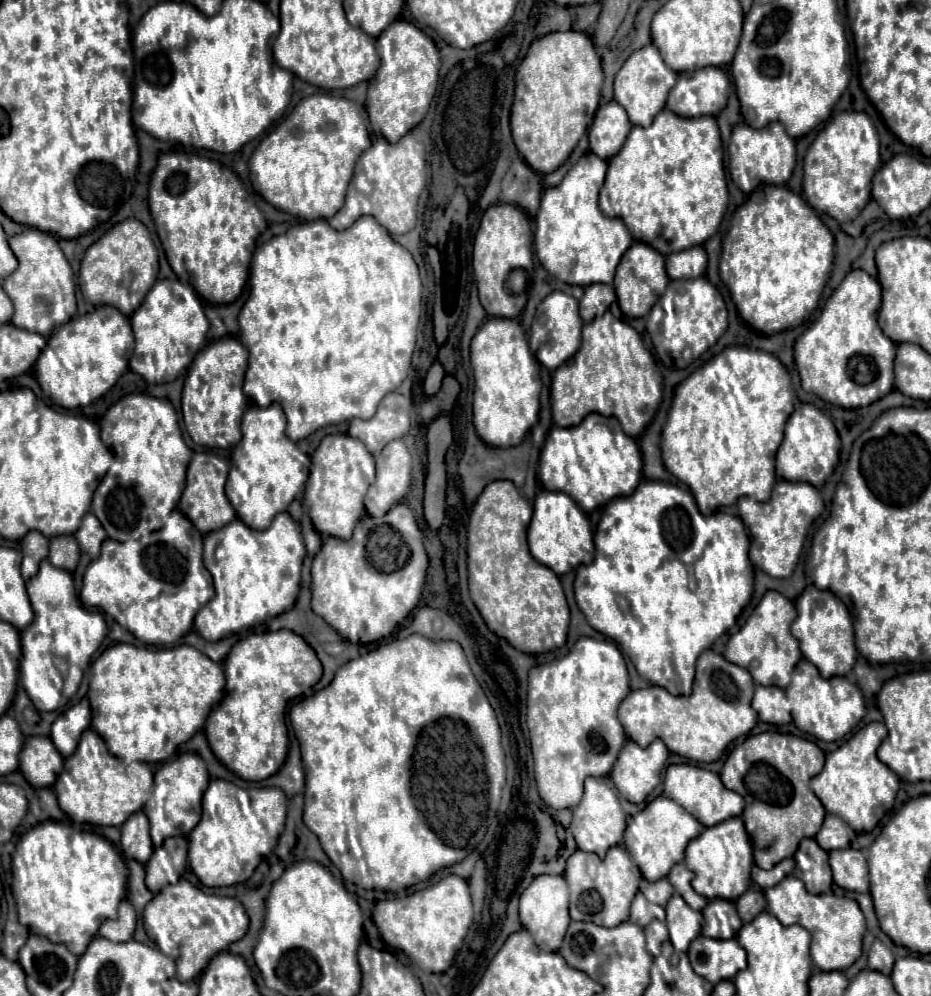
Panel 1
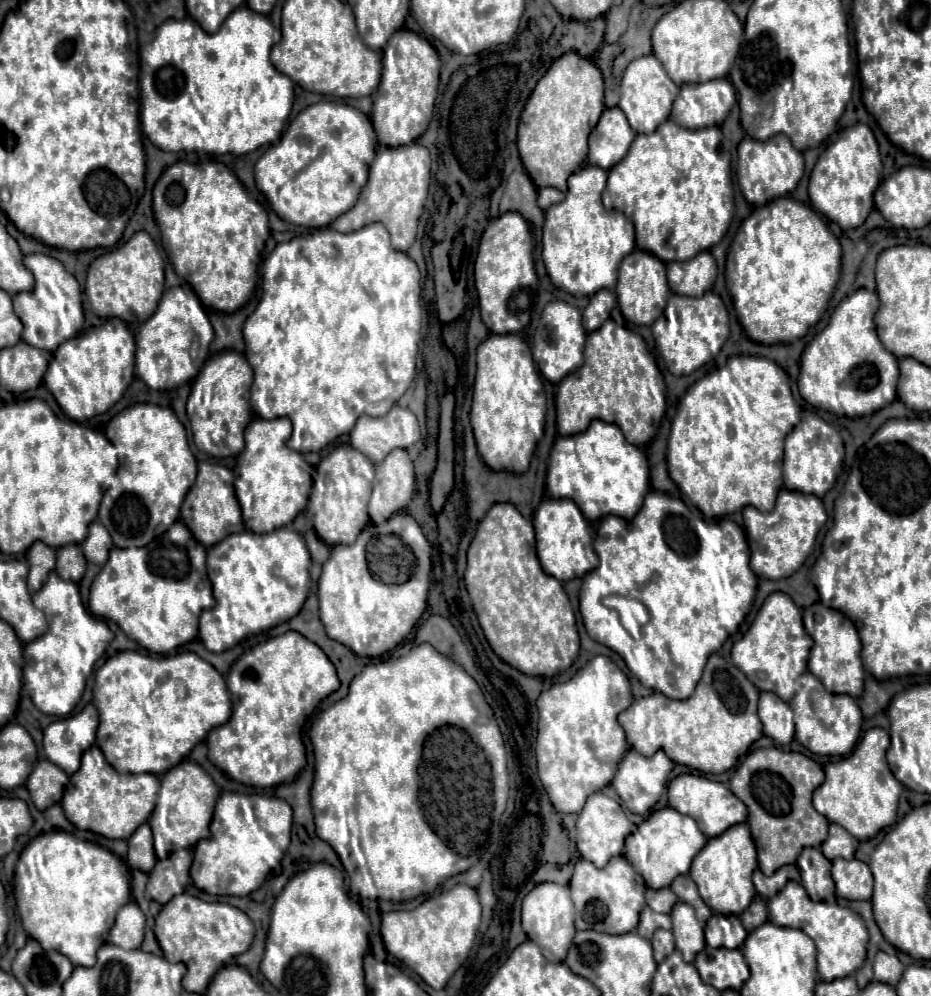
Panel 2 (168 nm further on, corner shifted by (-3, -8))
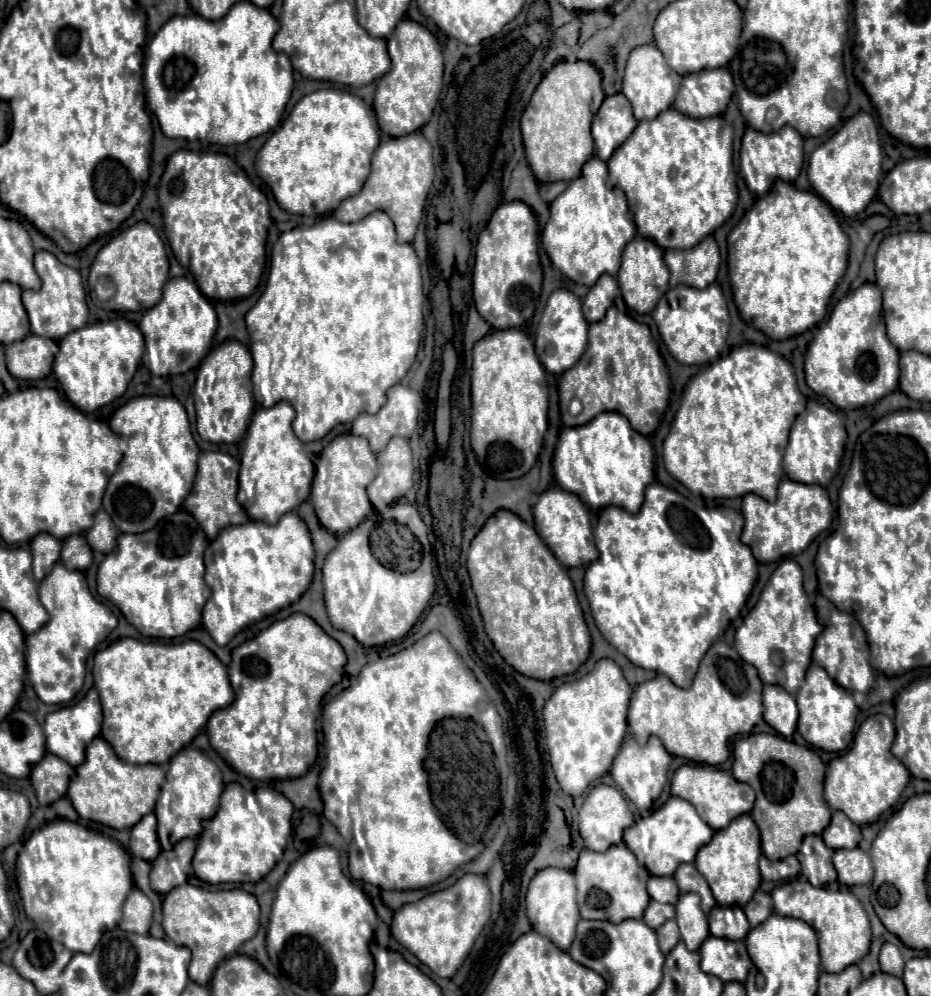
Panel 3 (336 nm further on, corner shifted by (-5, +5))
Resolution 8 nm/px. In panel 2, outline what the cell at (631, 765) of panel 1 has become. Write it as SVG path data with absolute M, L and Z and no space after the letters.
M630 749L624 755L624 759L620 761L620 767L618 767L618 771L616 771L614 779L612 779L612 787L614 787L614 791L618 793L618 797L622 799L624 807L628 811L644 815L658 803L660 795L664 793L664 787L666 787L666 781L668 781L668 773L672 771L672 767L674 767L674 763L666 757L664 751L658 751L652 757L642 757L634 749Z

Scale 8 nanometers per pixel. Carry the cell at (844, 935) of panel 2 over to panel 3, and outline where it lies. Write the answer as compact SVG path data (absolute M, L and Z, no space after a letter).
M798 878L790 880L782 886L776 886L772 890L774 900L774 912L780 916L792 916L800 918L806 924L810 924L818 936L820 944L820 958L822 968L826 972L842 972L842 968L856 964L870 948L870 920L858 902L858 898L852 892L840 892L840 890L828 890L828 888L814 888L808 880Z

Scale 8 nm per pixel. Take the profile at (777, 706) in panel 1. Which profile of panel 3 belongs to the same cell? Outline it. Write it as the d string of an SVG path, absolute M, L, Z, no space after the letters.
M764 686L764 720L782 736L792 736L798 722L798 708L794 696L784 688Z

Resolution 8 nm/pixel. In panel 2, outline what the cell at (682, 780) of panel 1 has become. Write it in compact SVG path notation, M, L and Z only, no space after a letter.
M684 773L684 775L678 775L676 779L672 779L668 785L668 803L676 811L692 817L706 837L718 837L728 827L732 827L736 823L744 823L748 817L746 805L726 785L722 785L718 781L710 781L702 775Z

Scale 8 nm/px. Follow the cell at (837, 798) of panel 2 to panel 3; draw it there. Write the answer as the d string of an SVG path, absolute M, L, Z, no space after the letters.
M874 714L860 724L852 748L832 758L826 768L824 800L832 808L842 810L858 826L874 824L882 812L898 802L902 790L910 780L910 772L906 770L906 766L890 752L892 742L894 722L886 714Z

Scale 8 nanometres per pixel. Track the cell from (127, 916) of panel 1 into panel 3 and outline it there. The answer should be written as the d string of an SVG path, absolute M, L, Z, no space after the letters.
M134 888L124 902L124 914L118 928L122 928L124 932L148 934L150 922L152 922L152 902L148 900L146 894Z

